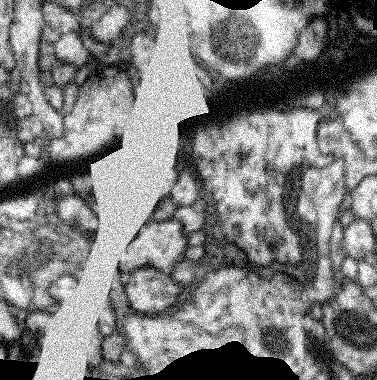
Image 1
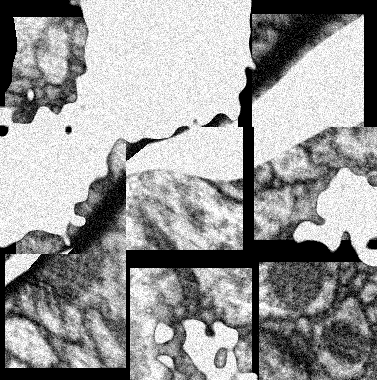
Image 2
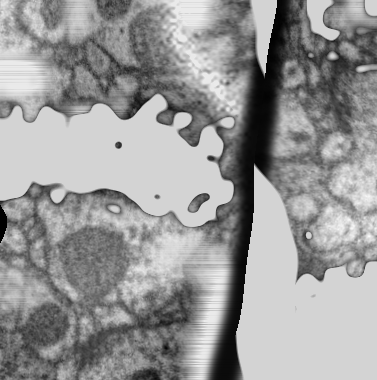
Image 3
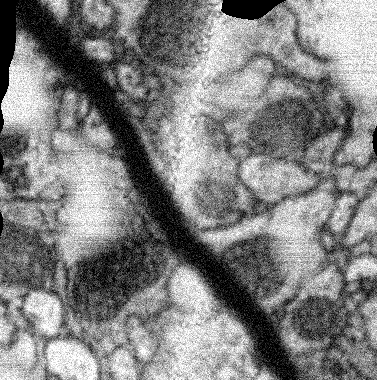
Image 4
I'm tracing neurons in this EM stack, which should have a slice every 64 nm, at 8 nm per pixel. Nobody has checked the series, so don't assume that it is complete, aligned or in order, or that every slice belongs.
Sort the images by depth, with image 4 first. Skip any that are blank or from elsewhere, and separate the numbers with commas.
4, 3, 2, 1

